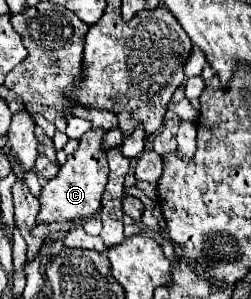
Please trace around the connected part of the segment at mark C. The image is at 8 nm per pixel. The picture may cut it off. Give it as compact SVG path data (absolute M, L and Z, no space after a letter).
M88 130L80 138L78 150L70 154L68 160L60 166L58 176L44 184L38 198L40 200L40 212L36 218L38 224L90 218L96 214L96 210L100 208L104 186L108 182L108 162L106 162L106 154L102 152L102 136L104 130Z

